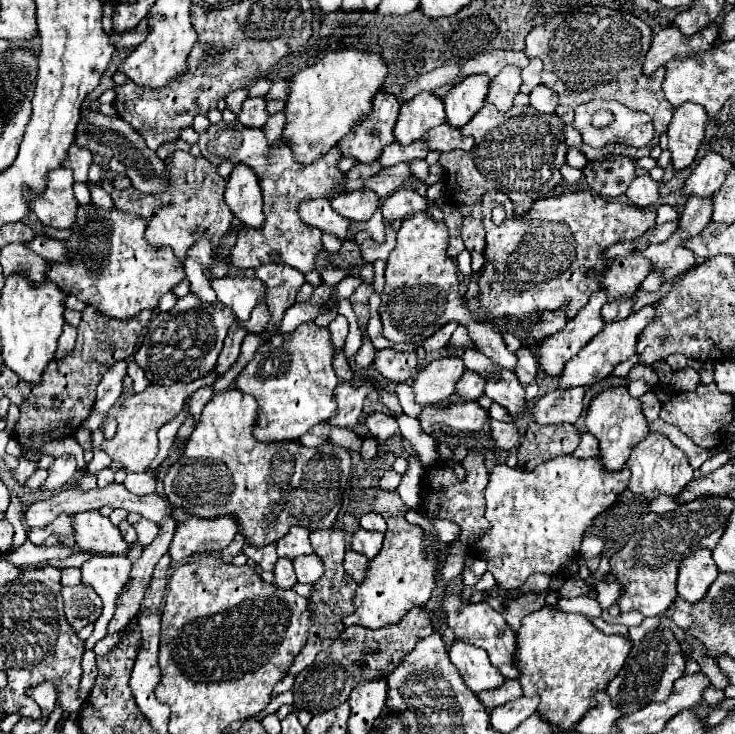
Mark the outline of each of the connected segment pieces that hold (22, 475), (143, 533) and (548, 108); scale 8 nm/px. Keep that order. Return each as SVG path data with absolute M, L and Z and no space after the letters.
M20 458L20 464L18 464L18 468L16 468L12 474L14 474L14 478L16 478L20 484L26 484L26 480L28 480L36 470L38 470L38 464L36 464L36 462L30 462L30 460Z
M140 518L140 522L136 522L134 524L134 528L136 528L136 532L138 532L138 544L144 548L144 546L148 546L156 536L158 536L158 524L154 524L154 522L150 522L150 520L146 520L146 518Z
M540 84L530 92L530 106L534 106L540 112L554 112L558 106L558 94L552 88Z

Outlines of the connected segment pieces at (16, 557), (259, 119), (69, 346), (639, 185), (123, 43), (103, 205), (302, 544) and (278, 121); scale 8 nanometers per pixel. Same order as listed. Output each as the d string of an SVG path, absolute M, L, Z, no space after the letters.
M26 540L16 552L6 554L6 560L10 560L14 566L20 566L20 568L28 566L28 564L42 566L44 562L66 558L72 552L78 552L78 548L38 548L36 544Z
M246 98L238 122L244 126L264 126L268 120L266 100L264 98Z
M64 324L64 332L58 340L58 350L56 350L56 358L62 358L62 356L68 356L72 350L74 350L74 344L76 344L76 328L70 326L70 324Z
M650 174L638 176L626 190L626 196L630 198L632 204L636 204L640 208L648 208L660 198L660 184L656 180L652 180Z
M144 18L136 28L124 32L124 34L116 34L112 36L112 44L120 50L120 48L136 48L144 38L148 36L148 20Z
M90 182L90 194L92 194L92 204L94 204L96 208L106 210L106 212L114 210L112 198L110 198L110 194L108 194L108 192L104 192L104 188L102 188L102 186L98 186L98 184Z
M294 526L290 528L290 532L278 540L278 556L290 556L290 560L294 560L300 554L310 554L312 552L312 544L308 538L310 530L302 528L302 526Z
M280 110L280 112L276 112L276 114L272 114L272 116L270 116L268 124L264 126L270 142L272 142L272 140L276 140L278 136L282 136L284 124L286 124L286 112L284 112L284 110Z

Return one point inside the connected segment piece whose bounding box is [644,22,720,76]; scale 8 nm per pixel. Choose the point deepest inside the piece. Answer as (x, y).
(668, 44)

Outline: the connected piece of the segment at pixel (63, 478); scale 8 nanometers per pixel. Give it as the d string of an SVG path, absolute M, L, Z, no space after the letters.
M64 454L60 458L56 458L56 462L50 466L50 476L44 482L44 490L58 490L64 484L68 484L74 476L76 476L76 458L70 454Z

